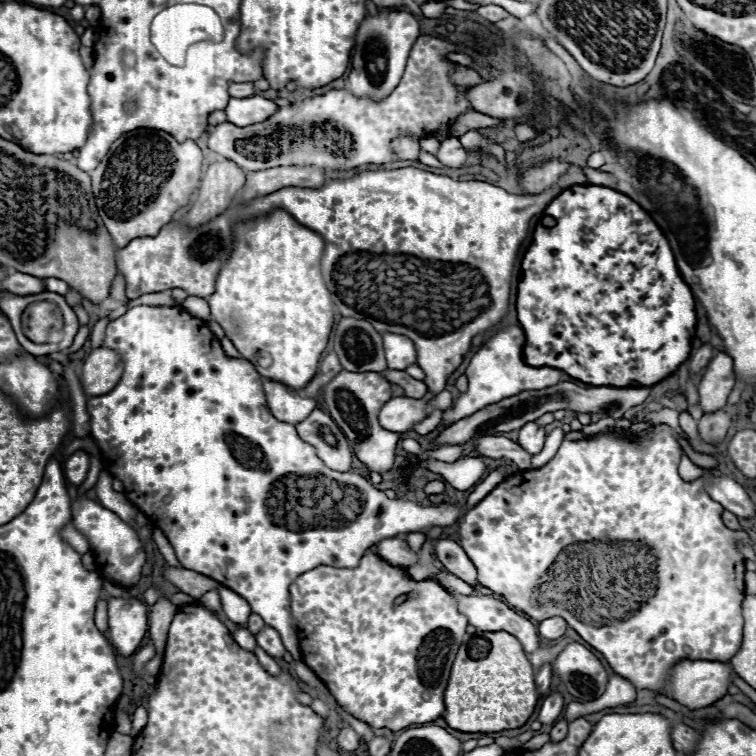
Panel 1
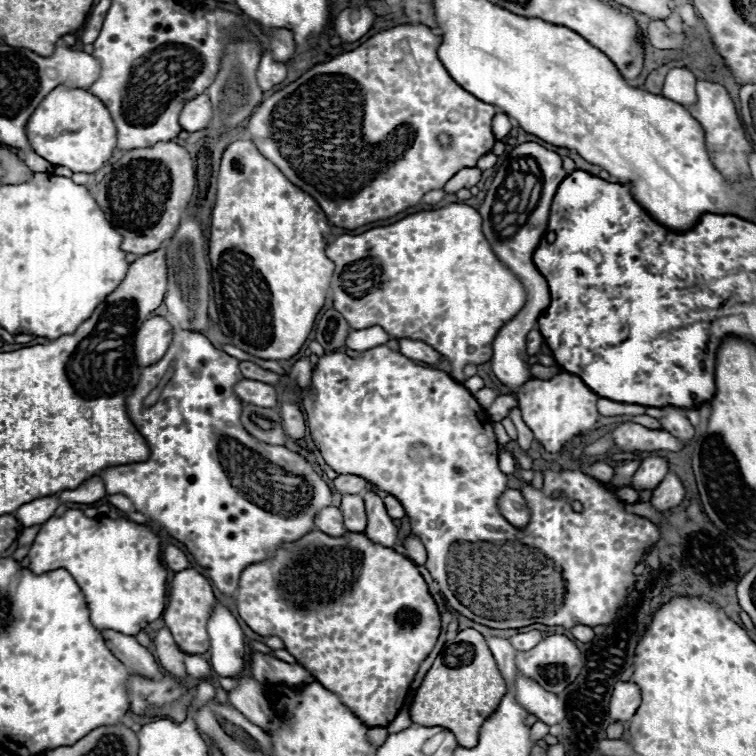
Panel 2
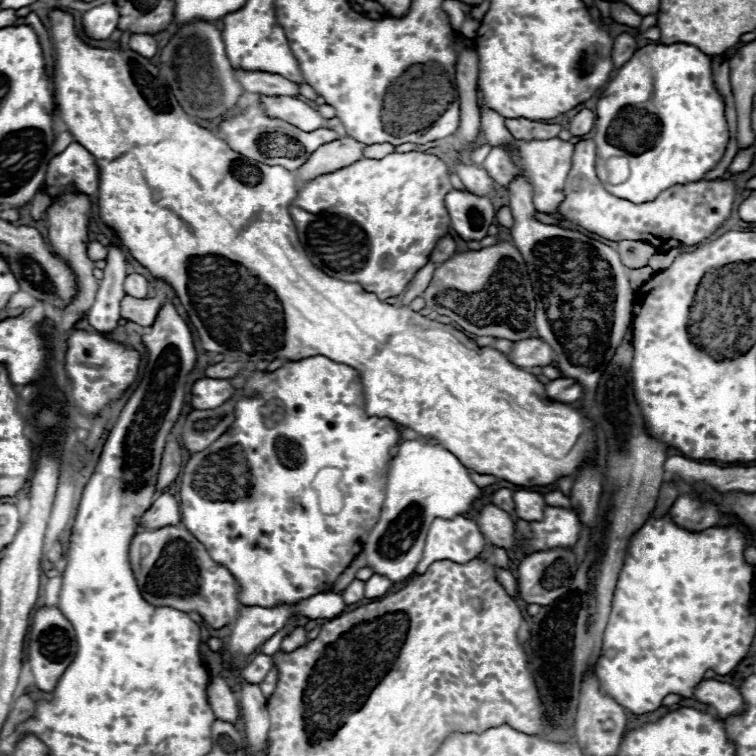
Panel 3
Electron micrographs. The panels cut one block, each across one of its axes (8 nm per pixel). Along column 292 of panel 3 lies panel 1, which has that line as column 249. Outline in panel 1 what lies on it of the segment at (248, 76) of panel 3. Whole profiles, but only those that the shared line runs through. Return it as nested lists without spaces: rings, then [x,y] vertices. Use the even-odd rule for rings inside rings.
[[[252,82],[232,84],[232,86],[228,88],[228,92],[230,92],[230,96],[232,96],[232,98],[248,98],[248,96],[252,96],[252,94],[258,94],[258,90],[254,88],[254,84],[252,84]]]

